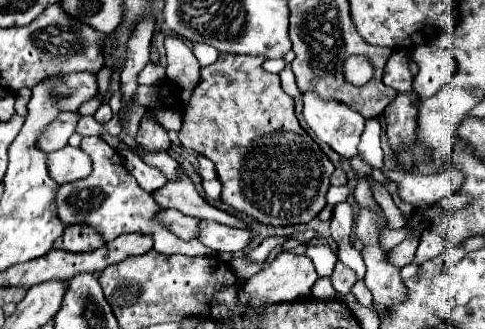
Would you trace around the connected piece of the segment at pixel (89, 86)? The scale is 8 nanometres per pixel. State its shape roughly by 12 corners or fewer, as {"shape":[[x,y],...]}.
{"shape":[[68,73],[72,95],[62,111],[78,107],[98,93],[98,73]]}

